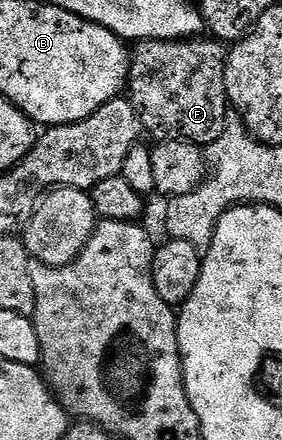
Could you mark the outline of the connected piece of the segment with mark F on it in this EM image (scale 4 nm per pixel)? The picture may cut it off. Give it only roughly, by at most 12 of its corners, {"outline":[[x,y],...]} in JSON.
{"outline":[[214,38],[141,40],[125,85],[144,133],[206,146],[227,129]]}

